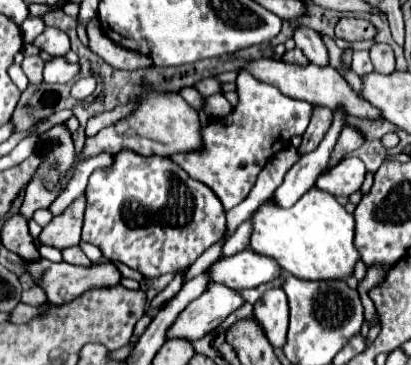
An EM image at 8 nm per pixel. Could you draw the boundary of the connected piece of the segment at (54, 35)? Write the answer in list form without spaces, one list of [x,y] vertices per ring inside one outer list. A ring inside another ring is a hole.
[[[45,28],[35,40],[33,46],[37,46],[39,50],[45,50],[51,56],[63,56],[69,52],[69,36],[65,32],[61,32],[59,28]]]

